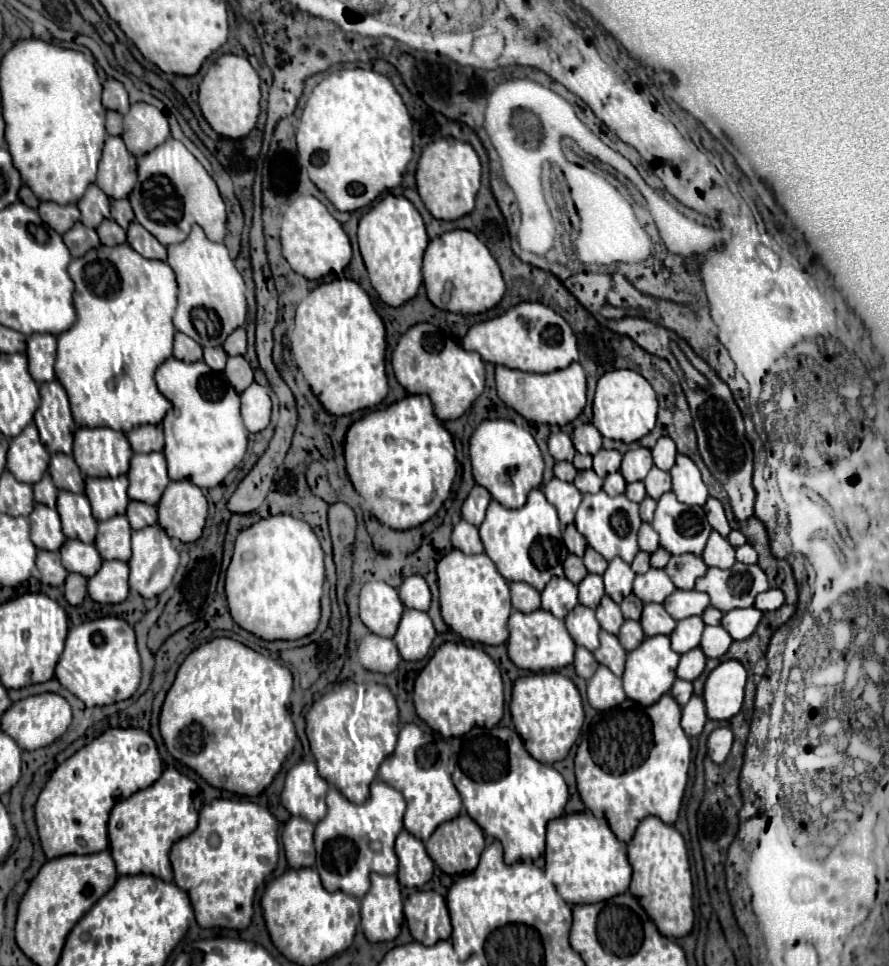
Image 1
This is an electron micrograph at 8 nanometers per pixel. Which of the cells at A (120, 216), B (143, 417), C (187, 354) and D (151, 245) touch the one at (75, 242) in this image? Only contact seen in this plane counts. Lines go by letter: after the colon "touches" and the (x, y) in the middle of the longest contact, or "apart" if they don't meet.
A: apart
B: touches (87, 251)
C: apart
D: apart

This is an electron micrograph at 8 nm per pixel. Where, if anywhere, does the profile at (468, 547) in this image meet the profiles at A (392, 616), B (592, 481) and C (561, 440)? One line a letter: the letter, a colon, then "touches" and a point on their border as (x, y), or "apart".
A: apart
B: apart
C: apart

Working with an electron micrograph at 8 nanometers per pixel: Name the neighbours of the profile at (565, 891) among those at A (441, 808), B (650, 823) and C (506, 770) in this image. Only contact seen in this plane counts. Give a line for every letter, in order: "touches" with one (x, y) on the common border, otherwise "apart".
A: apart
B: touches (629, 866)
C: touches (545, 830)

